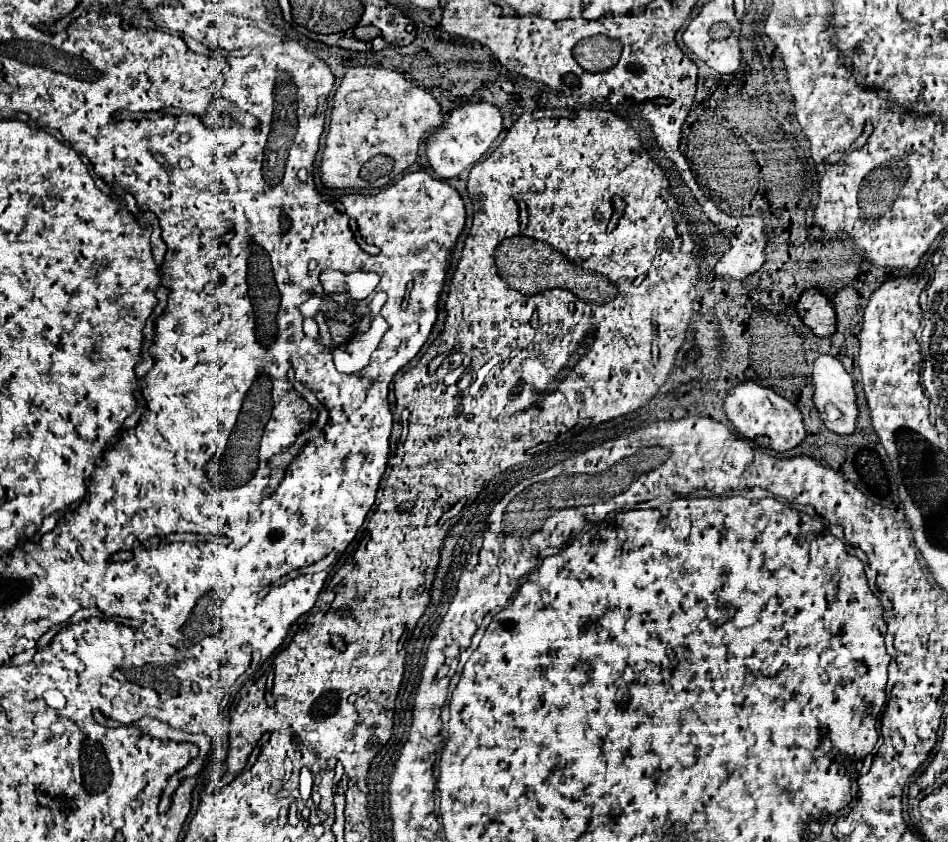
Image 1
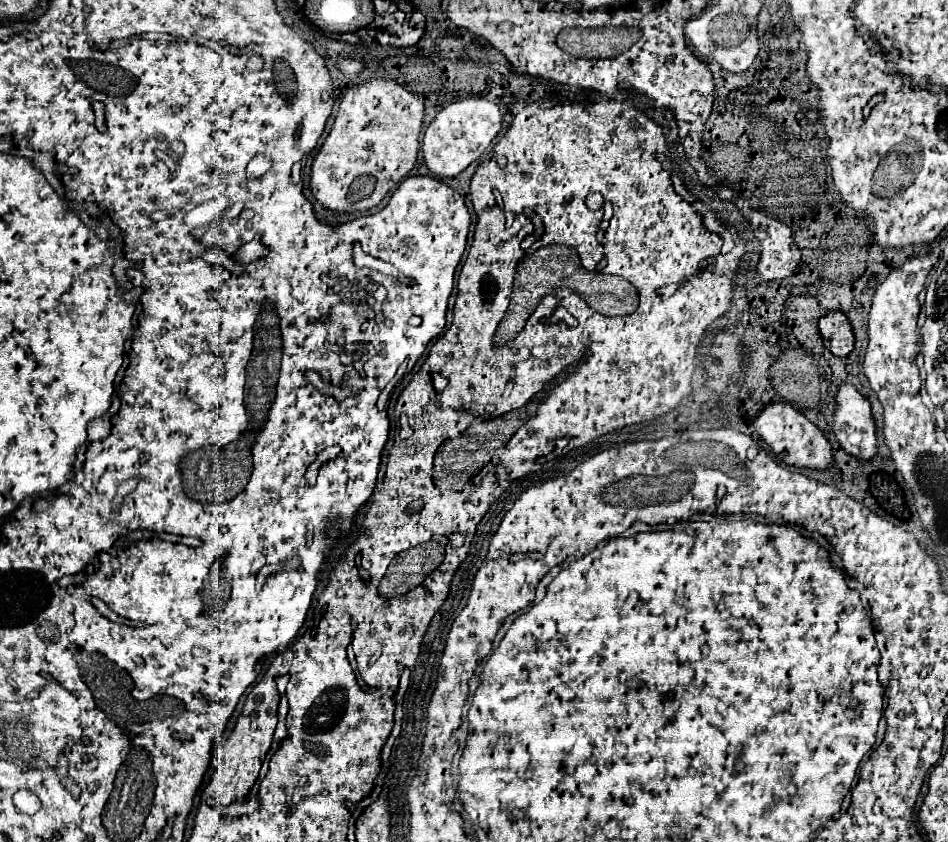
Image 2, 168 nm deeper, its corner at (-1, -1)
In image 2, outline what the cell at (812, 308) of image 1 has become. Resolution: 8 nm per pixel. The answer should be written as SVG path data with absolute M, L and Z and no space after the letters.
M830 312L818 322L824 346L840 358L846 358L854 350L854 332L848 318L840 312Z

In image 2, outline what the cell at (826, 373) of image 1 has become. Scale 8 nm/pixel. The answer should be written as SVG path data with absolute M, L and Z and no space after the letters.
M844 384L836 398L834 434L840 446L858 460L872 460L878 454L876 422L870 402L850 384Z

